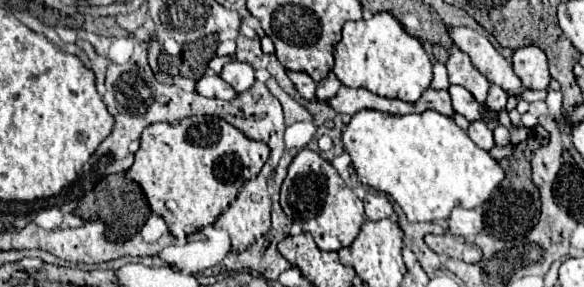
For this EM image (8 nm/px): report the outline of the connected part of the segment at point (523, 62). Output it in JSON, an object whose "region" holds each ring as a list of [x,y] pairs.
{"region":[[[536,46],[514,50],[514,72],[528,90],[546,90],[550,84],[546,54]]]}

